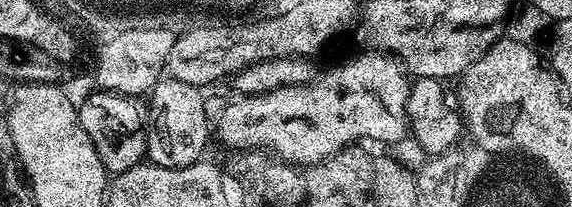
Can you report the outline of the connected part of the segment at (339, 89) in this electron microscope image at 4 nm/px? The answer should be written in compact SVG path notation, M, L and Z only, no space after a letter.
M385 53L368 54L355 56L322 79L229 101L215 125L216 138L218 135L230 152L260 149L294 167L322 163L336 151L356 144L356 139L399 142L411 131L407 117L410 76L396 58Z

